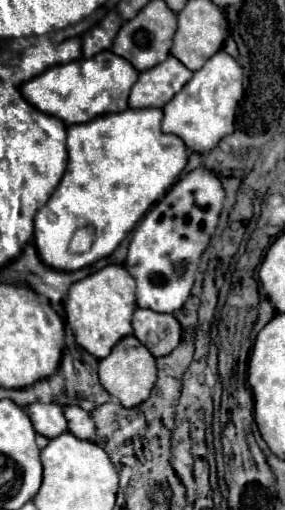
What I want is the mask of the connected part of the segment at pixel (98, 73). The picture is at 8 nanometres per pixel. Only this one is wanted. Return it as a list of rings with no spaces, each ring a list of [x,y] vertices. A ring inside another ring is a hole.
[[[105,50],[89,60],[81,58],[45,70],[43,74],[25,82],[21,86],[21,94],[37,110],[55,116],[69,126],[69,124],[89,122],[101,114],[123,112],[127,108],[129,90],[137,82],[137,76],[139,72],[127,60],[121,60],[121,56],[113,54],[111,50]]]

